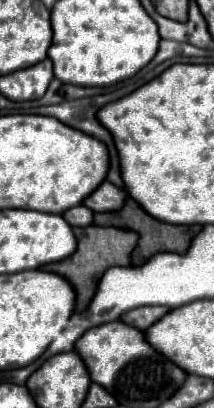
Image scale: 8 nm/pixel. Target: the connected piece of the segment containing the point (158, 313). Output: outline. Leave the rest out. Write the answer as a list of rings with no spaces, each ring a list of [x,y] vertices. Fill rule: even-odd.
[[[145,307],[145,309],[133,309],[129,313],[125,313],[125,317],[121,317],[121,321],[125,321],[127,325],[133,325],[137,329],[149,329],[153,323],[157,323],[163,315],[167,315],[171,309],[165,307]]]

